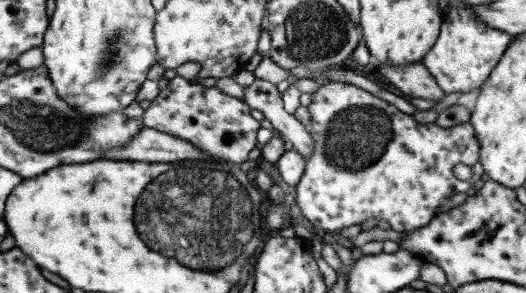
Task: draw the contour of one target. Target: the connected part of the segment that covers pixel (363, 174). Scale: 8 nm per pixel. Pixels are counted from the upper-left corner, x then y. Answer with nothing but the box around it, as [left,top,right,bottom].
[293,81,483,234]

